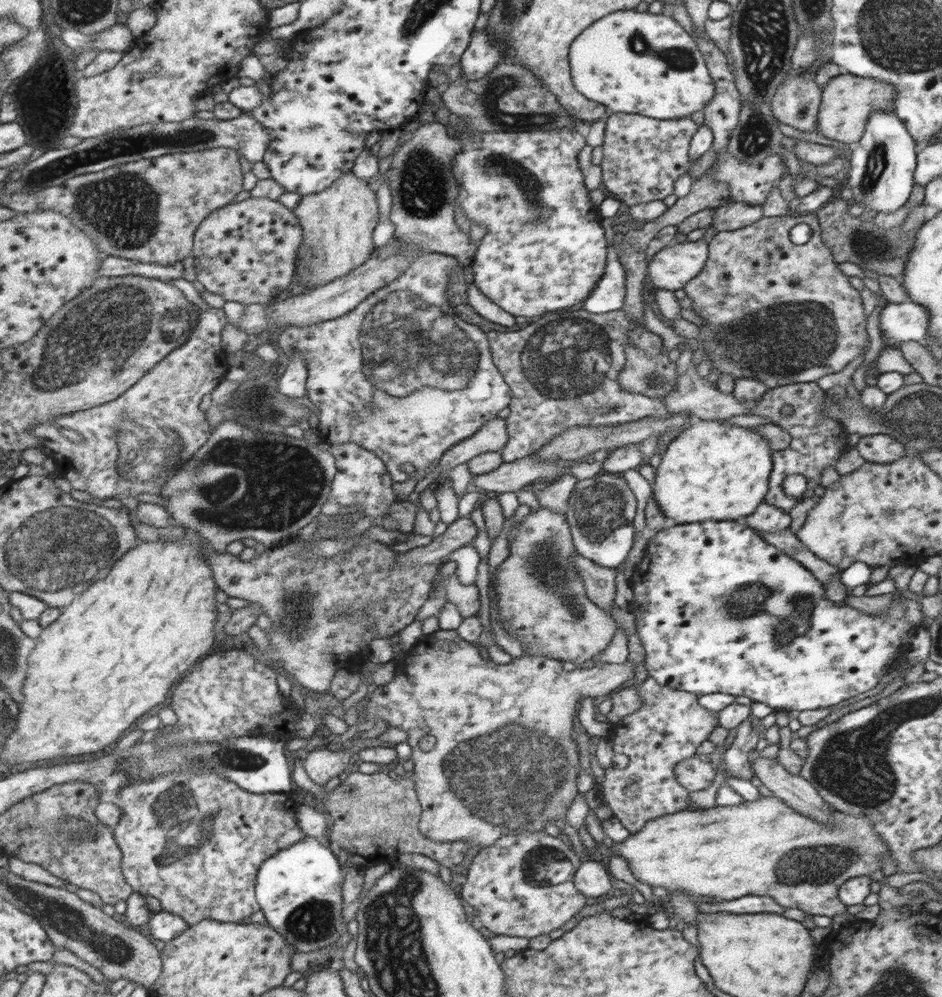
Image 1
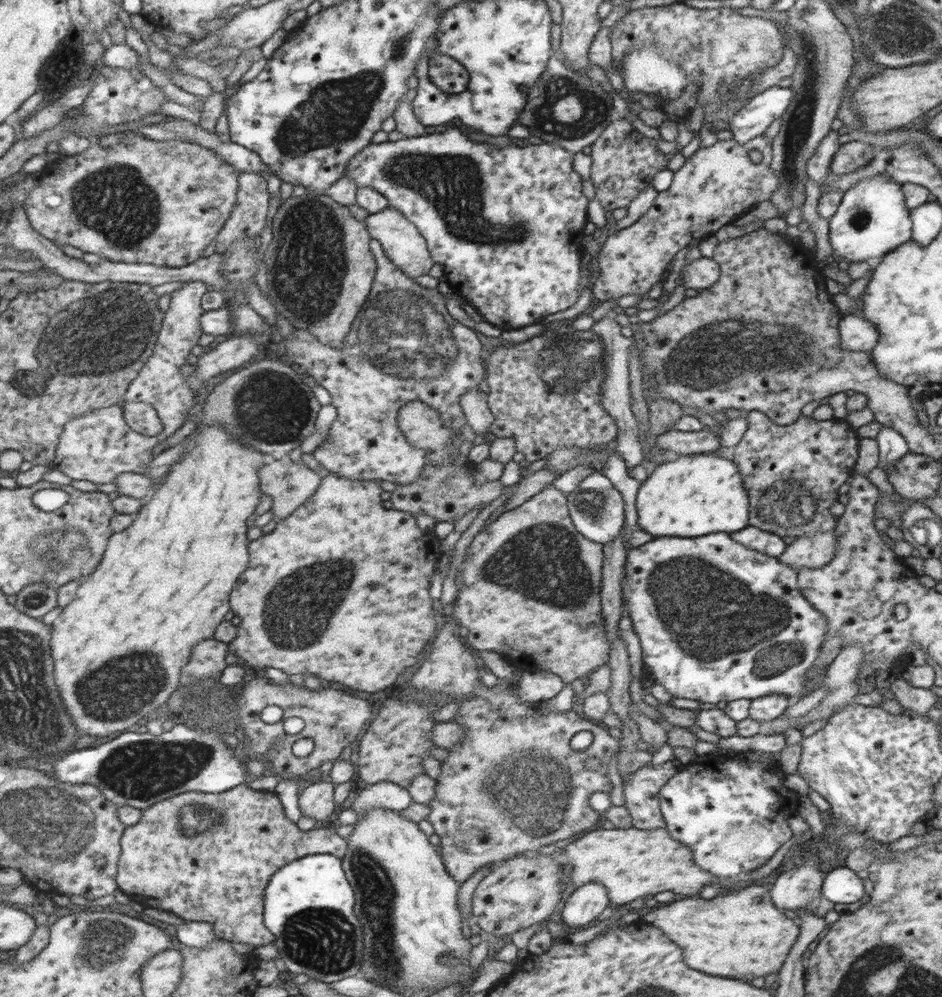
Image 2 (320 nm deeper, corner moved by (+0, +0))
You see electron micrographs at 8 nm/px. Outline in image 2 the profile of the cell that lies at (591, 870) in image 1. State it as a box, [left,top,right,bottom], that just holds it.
[560,882,607,929]

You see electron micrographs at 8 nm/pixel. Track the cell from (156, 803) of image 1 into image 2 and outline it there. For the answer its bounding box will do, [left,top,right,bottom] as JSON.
[118,784,349,947]

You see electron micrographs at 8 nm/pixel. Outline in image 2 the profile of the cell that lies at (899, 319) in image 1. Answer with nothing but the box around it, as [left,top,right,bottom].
[839,314,877,351]

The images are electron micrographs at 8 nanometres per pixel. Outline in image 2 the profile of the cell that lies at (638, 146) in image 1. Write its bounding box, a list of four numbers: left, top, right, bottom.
[589,115,665,210]

